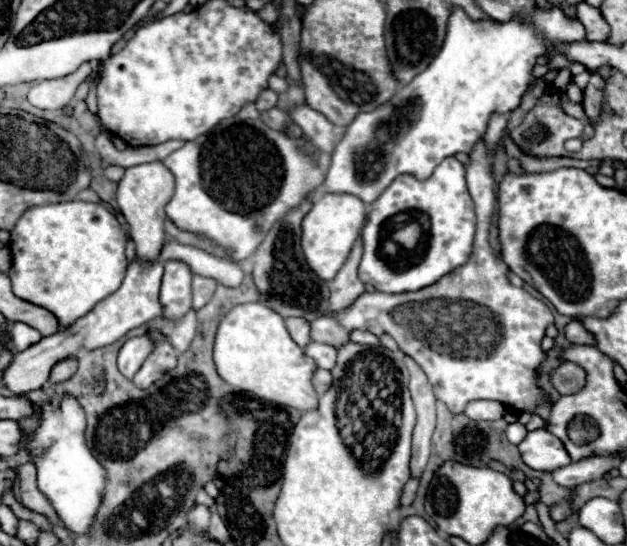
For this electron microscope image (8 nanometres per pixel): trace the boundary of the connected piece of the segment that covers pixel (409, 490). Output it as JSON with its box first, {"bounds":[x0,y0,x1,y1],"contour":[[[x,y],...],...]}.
{"bounds":[402,479,418,505],"contour":[[[410,479],[404,487],[404,493],[402,493],[402,505],[410,505],[414,501],[416,489],[418,489],[418,479]]]}

